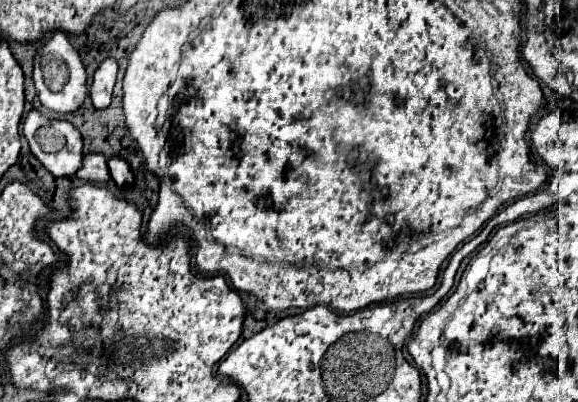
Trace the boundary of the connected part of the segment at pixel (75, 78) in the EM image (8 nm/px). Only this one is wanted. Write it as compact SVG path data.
M62 31L50 33L48 39L44 39L42 45L36 49L32 79L34 79L40 103L46 109L56 111L60 115L72 113L72 111L80 109L82 103L84 103L84 99L88 97L86 69L84 69L84 65L80 61L80 55L76 53L76 49L70 45L66 33L62 33Z

